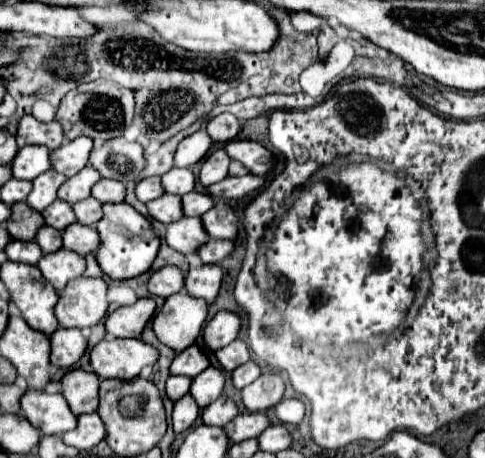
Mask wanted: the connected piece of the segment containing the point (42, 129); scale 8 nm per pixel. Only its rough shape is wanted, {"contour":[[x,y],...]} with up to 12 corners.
{"contour":[[32,115],[18,121],[18,145],[44,145],[52,151],[64,135],[58,121]]}

